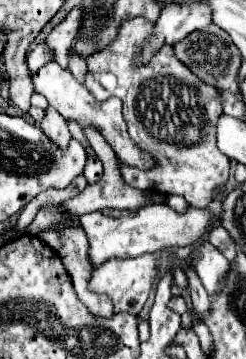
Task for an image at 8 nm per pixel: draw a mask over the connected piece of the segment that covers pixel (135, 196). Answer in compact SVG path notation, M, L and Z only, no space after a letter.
M84 129L84 133L86 133L86 137L88 137L92 149L94 149L94 153L100 157L100 161L102 161L102 165L104 165L104 175L102 175L102 179L100 179L98 183L88 185L88 187L86 187L82 193L78 193L74 199L68 199L66 203L62 203L60 209L66 211L70 217L80 217L80 215L84 215L84 213L102 211L102 209L124 209L124 211L136 211L136 209L142 207L142 205L150 205L152 201L148 201L148 199L144 197L144 191L130 187L130 185L128 185L128 183L118 175L118 171L120 171L118 157L116 157L114 151L110 149L110 145L104 143L104 139L98 135L98 131L94 131L94 129Z

